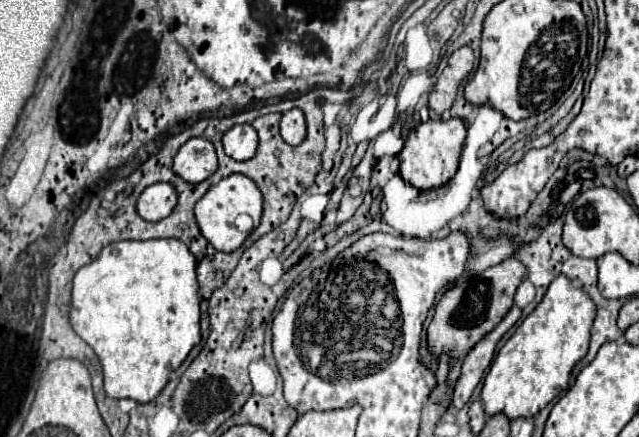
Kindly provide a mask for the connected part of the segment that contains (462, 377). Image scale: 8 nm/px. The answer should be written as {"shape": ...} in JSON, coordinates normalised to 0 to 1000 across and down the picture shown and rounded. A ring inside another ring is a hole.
{"shape":[[[803,700],[803,705],[797,709],[797,719],[781,737],[781,746],[778,746],[772,760],[765,760],[765,764],[731,810],[731,819],[728,819],[728,828],[725,828],[725,842],[721,842],[721,856],[718,856],[718,865],[715,865],[712,883],[709,883],[706,924],[709,924],[712,938],[721,938],[721,934],[734,920],[734,911],[737,911],[743,883],[750,879],[756,851],[759,851],[759,847],[765,842],[765,833],[768,833],[775,787],[778,787],[781,773],[812,732],[812,723],[815,723],[815,709],[812,709],[809,700]]]}

